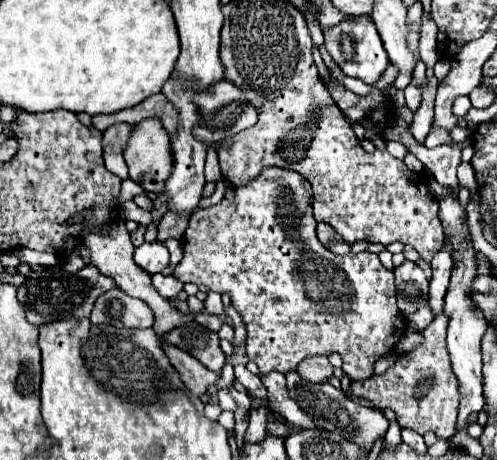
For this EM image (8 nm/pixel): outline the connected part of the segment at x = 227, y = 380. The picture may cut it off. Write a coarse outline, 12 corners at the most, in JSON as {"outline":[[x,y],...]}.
{"outline":[[227,362],[213,390],[227,388],[235,382],[233,366]]}

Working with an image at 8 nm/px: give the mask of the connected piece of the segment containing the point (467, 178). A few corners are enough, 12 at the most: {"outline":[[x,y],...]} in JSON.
{"outline":[[459,164],[459,184],[469,192],[477,190],[473,168]]}

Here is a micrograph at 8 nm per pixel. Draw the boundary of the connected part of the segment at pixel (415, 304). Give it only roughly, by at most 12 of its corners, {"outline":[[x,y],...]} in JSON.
{"outline":[[415,262],[393,270],[403,316],[427,304],[429,280]]}

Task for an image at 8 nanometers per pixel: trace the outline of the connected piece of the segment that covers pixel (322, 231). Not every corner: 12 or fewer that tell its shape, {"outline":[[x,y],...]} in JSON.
{"outline":[[317,224],[317,238],[333,254],[349,254],[349,246],[331,226]]}

